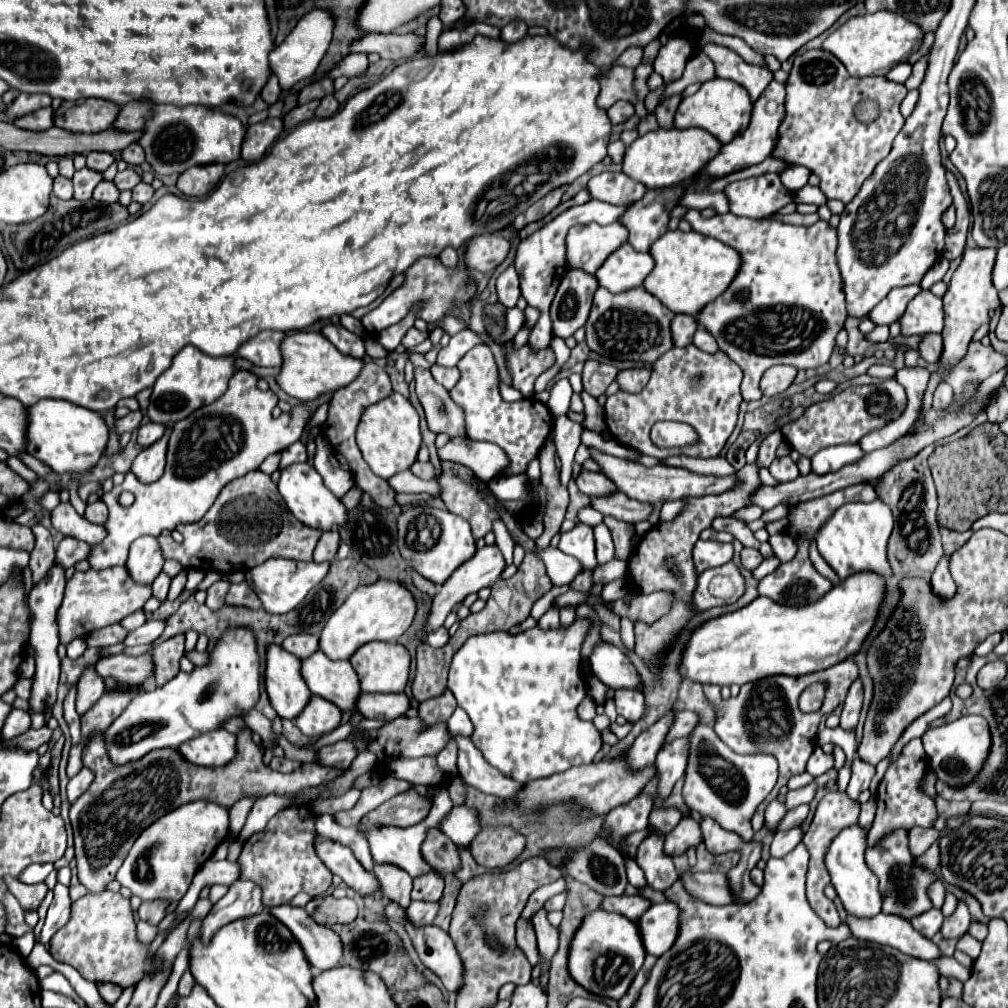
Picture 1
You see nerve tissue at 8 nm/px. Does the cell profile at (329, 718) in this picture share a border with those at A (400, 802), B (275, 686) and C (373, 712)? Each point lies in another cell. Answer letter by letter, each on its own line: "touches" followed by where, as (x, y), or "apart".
A: apart
B: touches (303, 709)
C: apart

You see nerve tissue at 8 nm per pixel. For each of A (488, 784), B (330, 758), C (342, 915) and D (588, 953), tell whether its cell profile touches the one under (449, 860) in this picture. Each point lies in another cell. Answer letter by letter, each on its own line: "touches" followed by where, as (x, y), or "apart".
A: apart
B: apart
C: apart
D: apart

